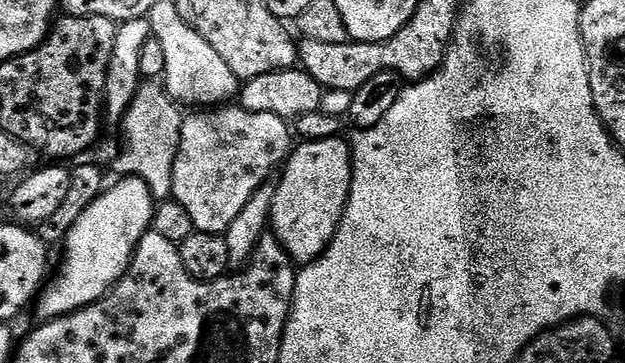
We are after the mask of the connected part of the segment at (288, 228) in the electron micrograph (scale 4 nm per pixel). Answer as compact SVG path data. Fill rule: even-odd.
M342 137L330 138L329 140L317 140L316 142L300 141L298 145L292 149L285 165L282 167L281 175L283 179L278 179L275 188L275 199L273 200L273 208L271 209L271 224L270 229L273 231L275 238L285 248L285 252L291 257L292 262L296 264L306 264L308 262L317 261L324 252L327 251L327 246L333 240L333 236L339 227L339 221L343 219L343 213L347 207L347 197L351 191L351 148L350 145Z

